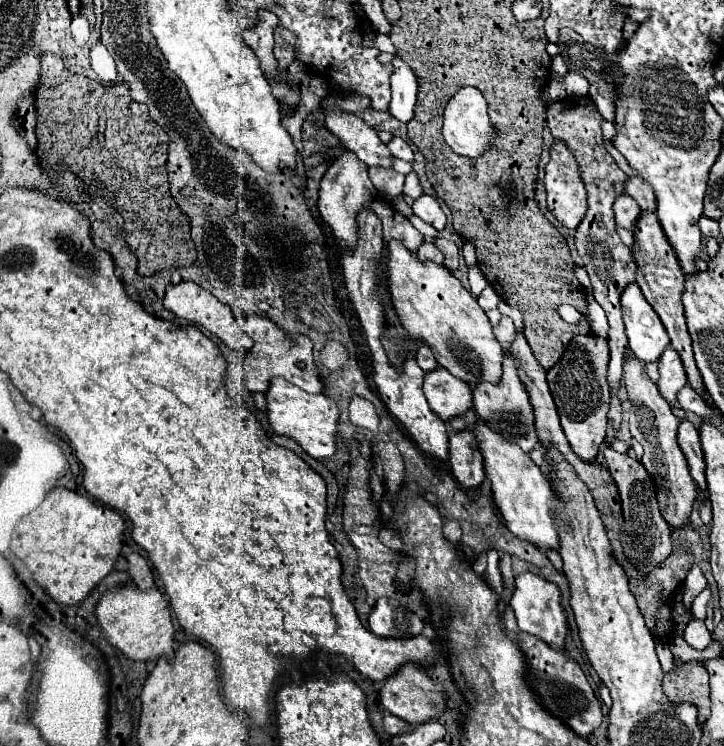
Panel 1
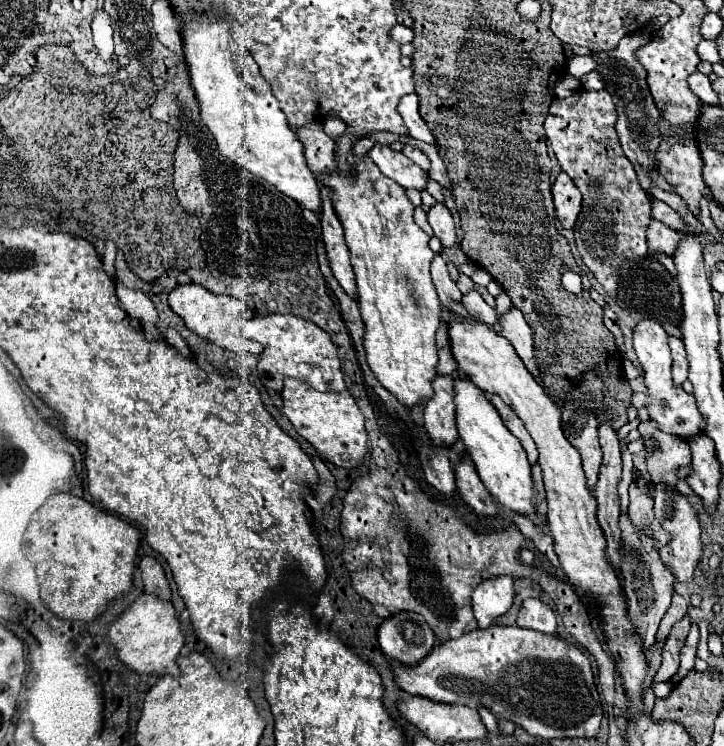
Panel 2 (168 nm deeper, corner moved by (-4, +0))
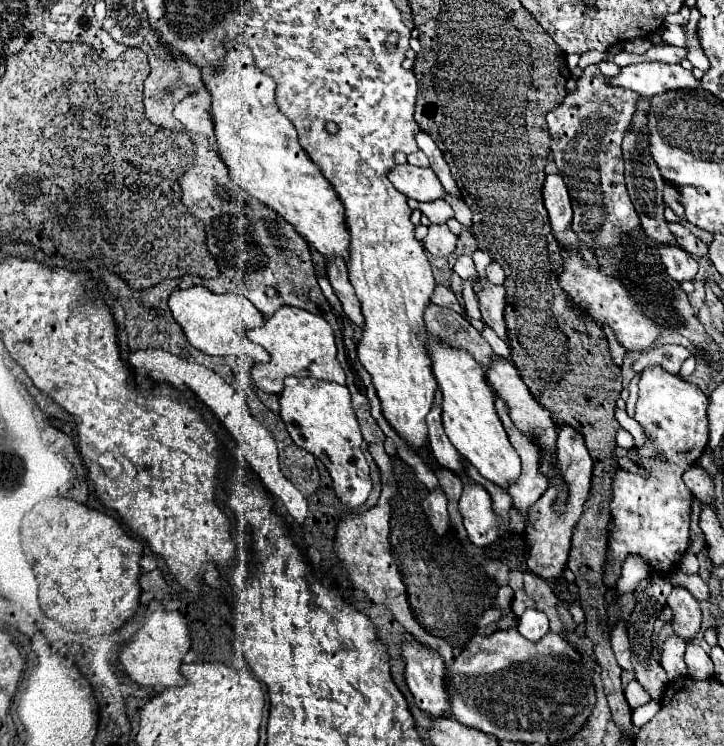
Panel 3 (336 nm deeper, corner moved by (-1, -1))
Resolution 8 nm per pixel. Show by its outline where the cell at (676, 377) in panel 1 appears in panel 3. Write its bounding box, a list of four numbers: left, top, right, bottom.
[632,345,690,374]

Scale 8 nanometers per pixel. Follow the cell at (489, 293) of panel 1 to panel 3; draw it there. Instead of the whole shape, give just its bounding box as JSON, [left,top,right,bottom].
[486,261,504,285]

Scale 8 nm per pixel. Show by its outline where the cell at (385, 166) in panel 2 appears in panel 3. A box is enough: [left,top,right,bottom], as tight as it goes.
[388,163,444,201]

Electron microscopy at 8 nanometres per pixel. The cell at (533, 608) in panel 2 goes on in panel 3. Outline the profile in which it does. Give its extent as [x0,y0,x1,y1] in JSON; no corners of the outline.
[518,609,548,641]

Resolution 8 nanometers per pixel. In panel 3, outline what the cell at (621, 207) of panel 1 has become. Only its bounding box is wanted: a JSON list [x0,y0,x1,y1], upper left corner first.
[658,243,698,281]

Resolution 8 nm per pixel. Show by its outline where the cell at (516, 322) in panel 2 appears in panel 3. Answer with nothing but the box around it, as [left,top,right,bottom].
[478,281,510,343]

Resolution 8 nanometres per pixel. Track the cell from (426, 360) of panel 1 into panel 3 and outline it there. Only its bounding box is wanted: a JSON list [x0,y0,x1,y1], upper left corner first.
[424,303,492,369]

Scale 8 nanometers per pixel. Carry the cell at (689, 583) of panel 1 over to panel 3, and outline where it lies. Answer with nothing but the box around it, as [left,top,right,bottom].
[624,681,650,709]

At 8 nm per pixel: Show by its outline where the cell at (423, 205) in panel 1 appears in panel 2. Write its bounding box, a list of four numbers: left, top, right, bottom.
[429,204,459,248]

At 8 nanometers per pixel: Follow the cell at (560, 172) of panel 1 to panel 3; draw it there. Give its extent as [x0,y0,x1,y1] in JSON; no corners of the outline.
[544,175,572,233]

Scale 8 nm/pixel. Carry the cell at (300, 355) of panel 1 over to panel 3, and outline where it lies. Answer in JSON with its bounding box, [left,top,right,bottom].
[248,307,346,395]

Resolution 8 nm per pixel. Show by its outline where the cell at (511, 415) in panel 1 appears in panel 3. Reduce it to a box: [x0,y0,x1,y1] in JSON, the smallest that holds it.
[496,399,548,515]

